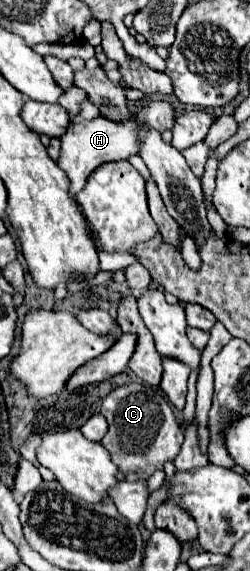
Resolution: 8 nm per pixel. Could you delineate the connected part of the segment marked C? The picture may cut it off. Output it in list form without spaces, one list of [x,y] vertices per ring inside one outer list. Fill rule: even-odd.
[[[124,384],[112,390],[102,402],[102,414],[110,426],[108,434],[102,438],[102,446],[112,454],[122,480],[146,480],[180,452],[184,430],[180,428],[168,398],[158,392],[158,388],[146,384]]]

